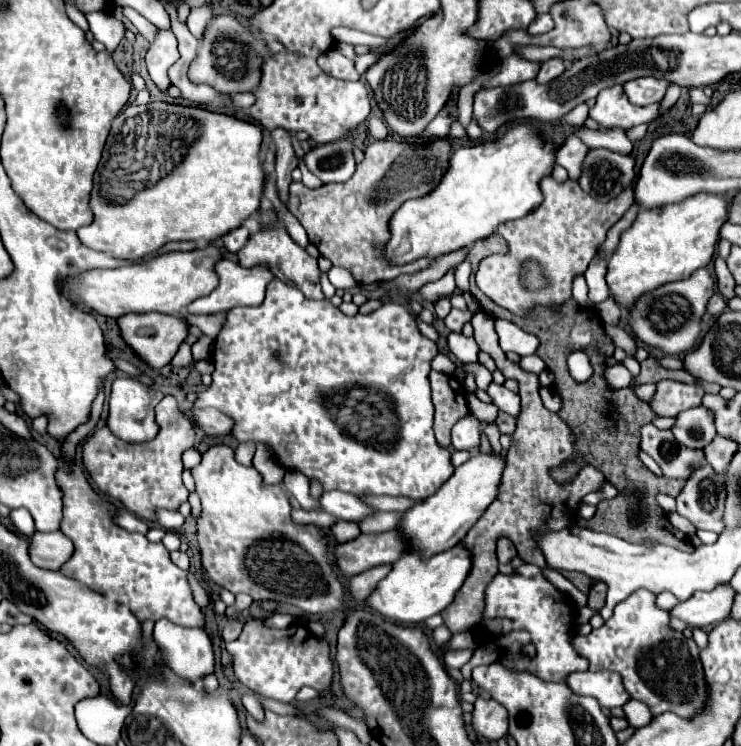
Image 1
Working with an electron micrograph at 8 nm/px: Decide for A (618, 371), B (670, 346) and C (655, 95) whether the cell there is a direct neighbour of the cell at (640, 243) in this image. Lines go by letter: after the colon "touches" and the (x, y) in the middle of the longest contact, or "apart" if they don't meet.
A: apart
B: touches (663, 284)
C: apart

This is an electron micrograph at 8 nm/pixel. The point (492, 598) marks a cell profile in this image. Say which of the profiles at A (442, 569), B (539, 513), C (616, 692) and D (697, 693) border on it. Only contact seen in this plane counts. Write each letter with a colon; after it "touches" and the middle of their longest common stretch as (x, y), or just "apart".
A: apart
B: touches (484, 597)
C: touches (576, 671)
D: touches (579, 652)

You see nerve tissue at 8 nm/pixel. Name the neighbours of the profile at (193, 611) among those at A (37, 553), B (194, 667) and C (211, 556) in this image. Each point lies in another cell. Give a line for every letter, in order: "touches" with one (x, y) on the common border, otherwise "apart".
A: touches (73, 545)
B: touches (178, 623)
C: apart

